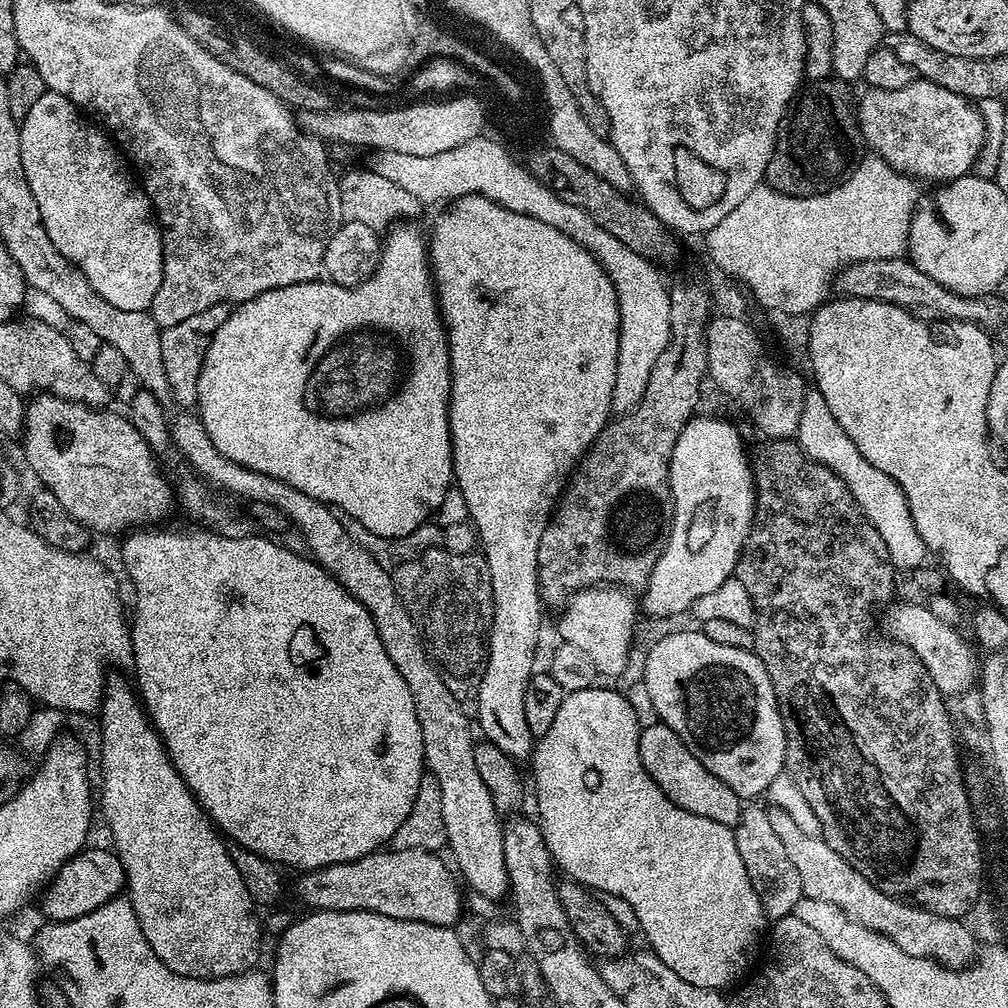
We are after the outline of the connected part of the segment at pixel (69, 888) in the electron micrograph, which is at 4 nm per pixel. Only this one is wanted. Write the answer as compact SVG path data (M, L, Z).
M85 847L68 859L47 885L43 896L44 912L49 921L82 918L98 910L98 906L117 899L125 891L124 867L115 851L92 847Z

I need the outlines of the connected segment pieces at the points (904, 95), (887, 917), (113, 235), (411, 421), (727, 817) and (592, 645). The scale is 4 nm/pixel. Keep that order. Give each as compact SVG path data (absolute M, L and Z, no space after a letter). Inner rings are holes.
M921 78L911 80L909 84L902 86L902 90L868 88L865 93L858 100L860 133L863 134L867 147L890 167L897 168L905 176L919 178L921 181L936 180L935 182L956 180L975 169L972 167L984 148L984 120L976 109L979 107L972 100L962 98L946 86Z
M780 813L768 815L770 826L774 826L774 834L782 838L782 847L790 862L794 862L794 870L798 870L798 878L802 878L804 896L818 902L830 902L830 906L838 906L854 922L858 922L871 932L890 938L906 954L921 956L924 960L933 961L937 957L948 964L963 964L971 951L971 941L967 932L956 924L946 920L937 920L934 916L923 912L908 911L883 895L877 895L870 881L861 879L857 871L848 871L840 860L833 856L830 846L820 836L802 834L792 821L785 819Z
M44 91L30 114L19 121L21 173L32 191L40 224L49 241L84 273L93 290L121 310L149 311L154 294L158 294L158 286L164 281L160 229L143 187L131 175L120 172L122 156L117 145L99 127L91 128L83 118L81 109L62 94Z
M396 228L388 236L388 241L383 241L382 247L378 252L378 259L367 278L360 280L355 286L347 284L334 284L331 282L309 282L307 284L291 284L285 288L275 288L269 292L258 294L252 300L243 301L239 306L233 307L228 313L226 322L222 322L222 326L218 326L218 330L212 336L210 346L204 355L204 363L198 378L198 394L196 395L195 407L198 409L198 415L204 421L204 429L210 438L210 442L214 442L214 446L222 454L226 454L226 458L236 460L242 466L252 468L258 474L266 474L270 478L278 478L282 482L286 482L286 486L294 486L294 490L302 490L302 494L310 494L310 498L322 500L329 508L337 513L343 514L349 521L354 520L357 525L364 527L366 530L380 535L386 539L398 539L410 531L414 531L416 527L422 526L429 519L428 516L437 511L442 502L442 498L448 493L448 489L453 487L454 477L452 475L452 431L448 429L448 405L452 402L452 358L448 349L448 330L442 320L442 311L440 301L438 299L437 285L434 283L434 272L430 267L430 248L420 237L420 232L416 228Z
M663 722L655 723L649 728L648 725L641 727L640 730L640 757L646 774L650 774L662 794L666 794L666 798L670 798L670 802L674 802L682 810L690 810L690 814L698 814L735 829L740 820L742 798L734 794L734 790L730 790L730 786L722 782L722 778L714 778L714 774L710 774L710 770L706 770L706 766L702 766L702 762L694 758L694 754L690 754L686 742L682 742L682 738L678 738L678 734L670 730L670 726Z
M585 586L573 591L568 609L560 616L560 637L565 644L579 646L590 654L597 673L604 676L620 676L628 664L628 643L632 640L632 604L621 589L615 592L599 592L595 586Z

